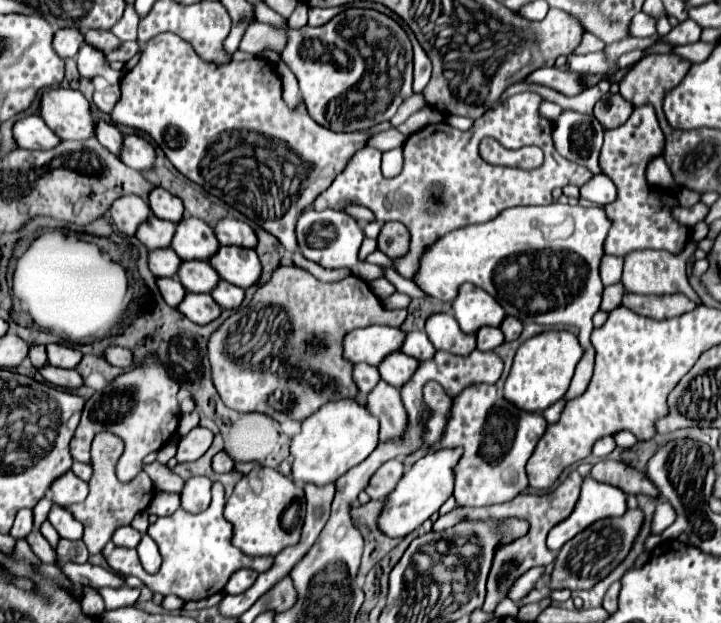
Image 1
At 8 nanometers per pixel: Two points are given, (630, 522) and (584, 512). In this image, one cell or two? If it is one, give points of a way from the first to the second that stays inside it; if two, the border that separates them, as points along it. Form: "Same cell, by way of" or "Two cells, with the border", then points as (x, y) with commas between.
Two cells, with the border (571, 537), (574, 537), (578, 532), (582, 532), (583, 529), (589, 528), (590, 524), (593, 524), (596, 520), (620, 517), (627, 510)

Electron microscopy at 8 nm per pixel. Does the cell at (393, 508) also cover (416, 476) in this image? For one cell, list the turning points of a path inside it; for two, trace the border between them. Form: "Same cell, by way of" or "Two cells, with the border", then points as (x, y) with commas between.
Same cell, by way of (404, 492)

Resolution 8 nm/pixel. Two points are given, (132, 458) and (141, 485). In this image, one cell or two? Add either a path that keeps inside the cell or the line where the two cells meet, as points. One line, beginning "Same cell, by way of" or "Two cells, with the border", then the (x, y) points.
Two cells, with the border (118, 477), (122, 482), (130, 482), (130, 480), (133, 480), (141, 471), (143, 471)

